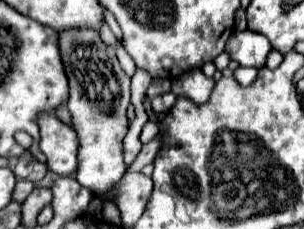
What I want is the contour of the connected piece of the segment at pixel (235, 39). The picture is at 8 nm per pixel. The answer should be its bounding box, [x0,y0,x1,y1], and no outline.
[225,30,271,68]

